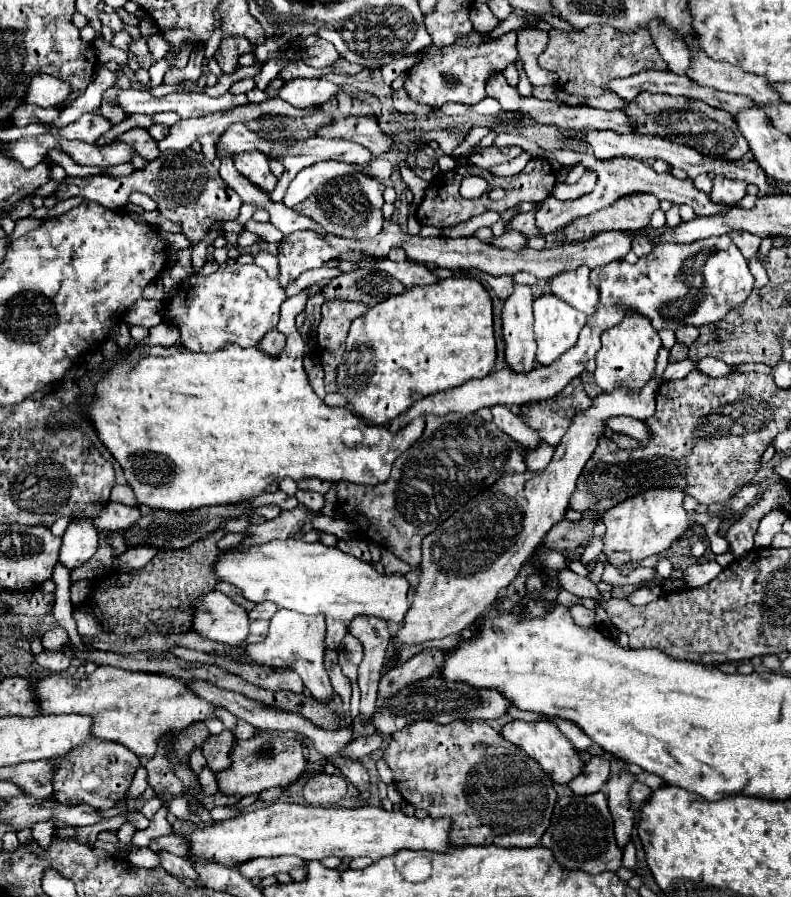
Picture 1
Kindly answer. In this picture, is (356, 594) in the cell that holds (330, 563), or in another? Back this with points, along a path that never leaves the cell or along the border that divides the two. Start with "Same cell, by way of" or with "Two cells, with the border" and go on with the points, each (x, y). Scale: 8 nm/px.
Same cell, by way of (340, 580)

